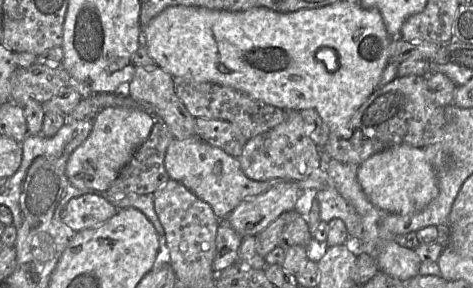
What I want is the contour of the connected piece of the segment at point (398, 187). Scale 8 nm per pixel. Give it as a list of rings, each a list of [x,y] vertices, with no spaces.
[[[400,144],[389,147],[376,153],[358,166],[358,182],[369,201],[385,212],[407,215],[424,209],[439,193],[437,173],[426,159],[422,148],[408,144]]]

